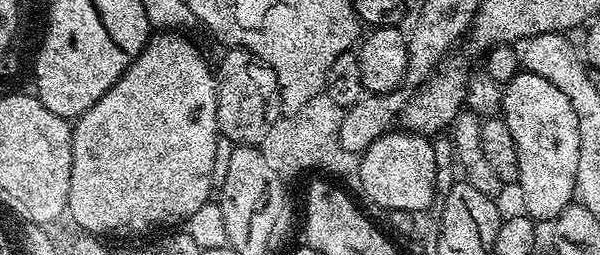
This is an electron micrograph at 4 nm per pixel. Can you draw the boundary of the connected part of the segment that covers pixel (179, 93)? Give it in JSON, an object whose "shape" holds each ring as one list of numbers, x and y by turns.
{"shape":[[155,33,148,38,147,46,143,48,143,52,135,58,131,64,127,66,127,72,124,73,116,83,97,101,87,112,80,115,78,119,74,120,71,129,71,176,69,177,69,197,67,198,67,210,66,214,71,215,73,222,79,226,78,230,83,233,90,233,92,235,98,235,105,237,109,233,110,228,125,228,125,227,136,227,143,228,147,227,147,224,159,223,159,220,170,220,177,219,181,224,187,221,193,213,196,213,197,209,208,203,212,198,211,195,211,174,215,171,215,158,219,155,219,143,221,144,221,136,219,133,219,122,217,121,217,85,215,80,217,78,216,72,206,63,205,60,199,56,199,51,190,43,189,40,183,36,183,33]]}

